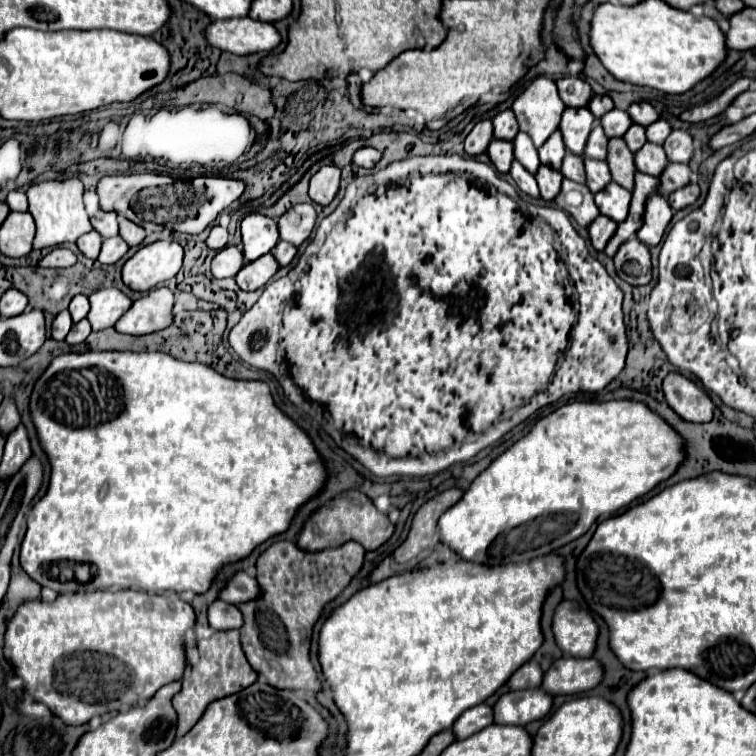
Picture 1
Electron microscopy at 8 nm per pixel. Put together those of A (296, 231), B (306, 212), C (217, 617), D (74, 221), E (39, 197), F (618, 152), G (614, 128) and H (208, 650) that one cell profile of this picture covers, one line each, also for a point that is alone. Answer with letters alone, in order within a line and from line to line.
A B
C
D E
F
G
H

